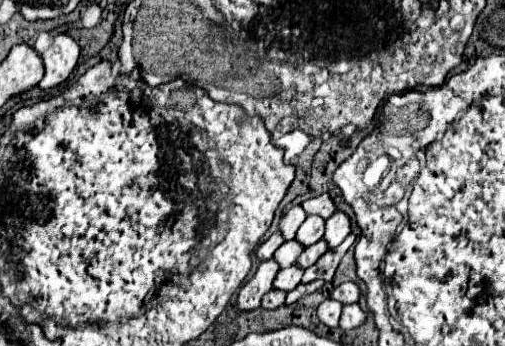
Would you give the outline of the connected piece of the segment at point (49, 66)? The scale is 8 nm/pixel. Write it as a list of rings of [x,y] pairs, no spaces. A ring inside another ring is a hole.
[[[68,34],[54,36],[52,48],[48,48],[42,54],[46,74],[40,80],[38,88],[48,90],[48,88],[54,88],[54,86],[62,84],[72,74],[72,70],[78,62],[78,56],[80,56],[80,46]]]

